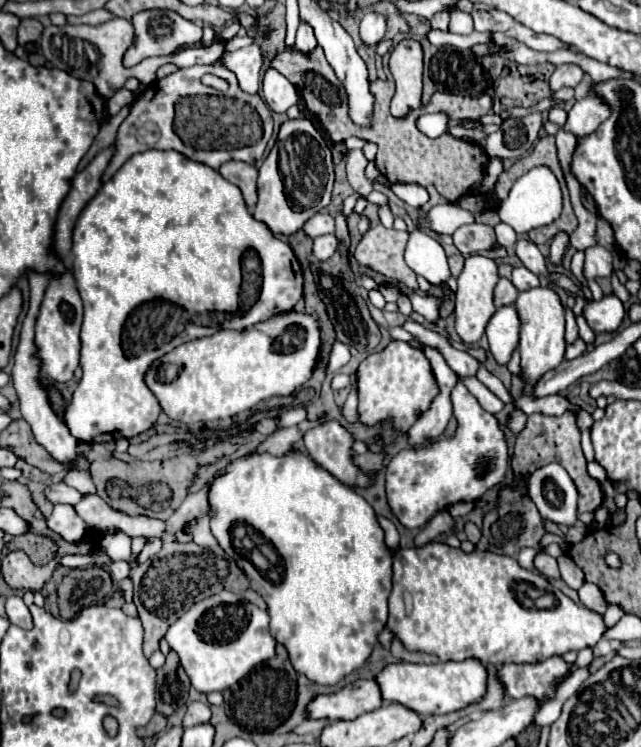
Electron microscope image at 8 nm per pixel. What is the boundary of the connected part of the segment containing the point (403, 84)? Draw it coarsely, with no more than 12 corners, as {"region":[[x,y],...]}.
{"region":[[415,40],[393,46],[393,116],[421,106],[423,50]]}

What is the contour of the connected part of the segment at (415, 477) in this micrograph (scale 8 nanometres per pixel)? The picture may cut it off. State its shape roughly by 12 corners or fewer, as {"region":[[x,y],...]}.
{"region":[[461,382],[455,436],[385,468],[405,528],[481,498],[509,472],[505,432]]}

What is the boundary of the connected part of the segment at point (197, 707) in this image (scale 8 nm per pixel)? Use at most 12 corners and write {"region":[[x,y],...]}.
{"region":[[191,702],[183,716],[183,728],[205,724],[211,710],[203,702]]}

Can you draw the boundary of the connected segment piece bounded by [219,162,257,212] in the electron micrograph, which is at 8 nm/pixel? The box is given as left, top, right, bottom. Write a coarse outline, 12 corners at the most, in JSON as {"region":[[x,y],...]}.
{"region":[[225,162],[219,174],[243,192],[249,212],[257,202],[257,168]]}

